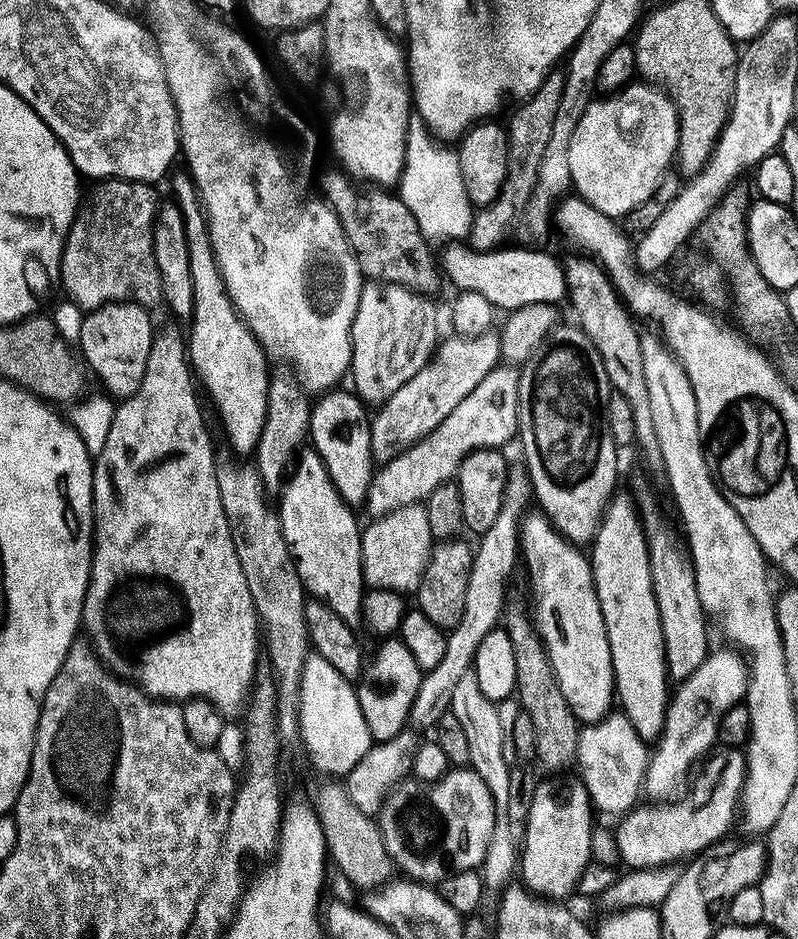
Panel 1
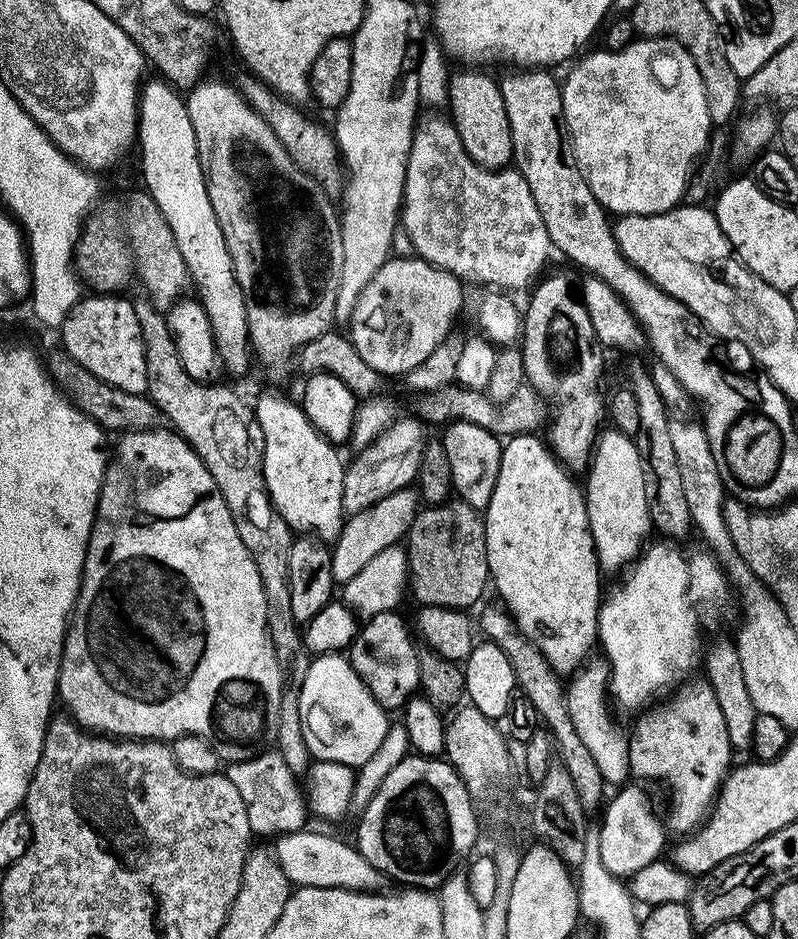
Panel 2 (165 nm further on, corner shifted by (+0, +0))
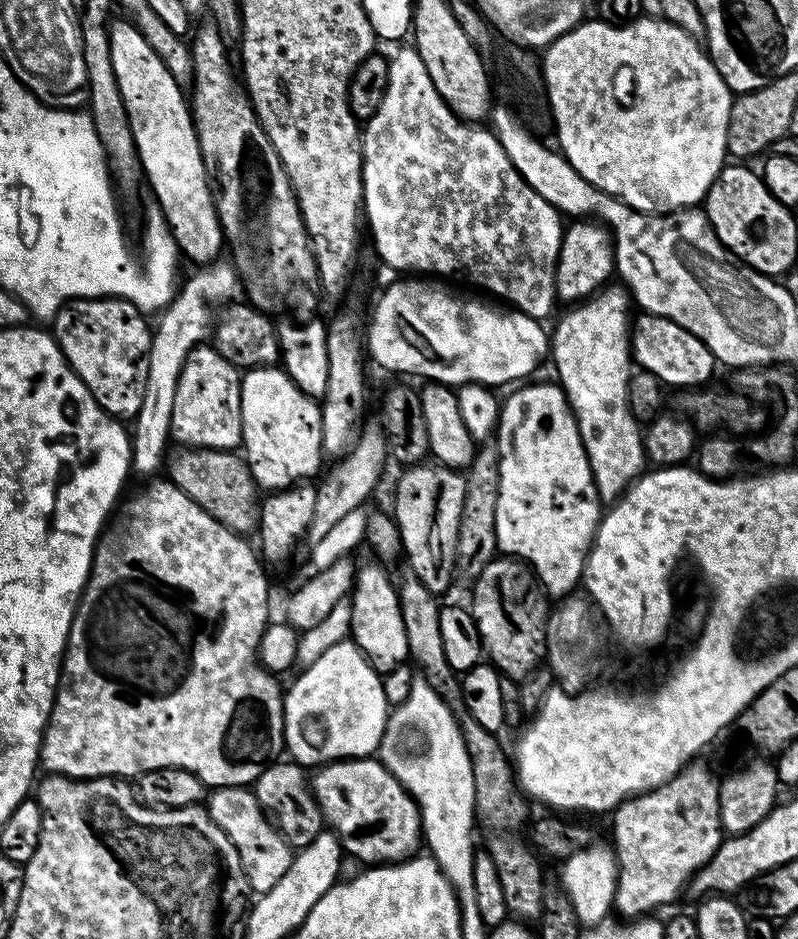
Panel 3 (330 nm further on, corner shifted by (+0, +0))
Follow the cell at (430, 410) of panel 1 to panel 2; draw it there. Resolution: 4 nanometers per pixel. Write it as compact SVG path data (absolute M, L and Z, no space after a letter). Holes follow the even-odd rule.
M397 419L388 431L382 433L370 446L355 453L356 461L349 463L344 470L342 486L342 506L345 513L351 514L366 510L382 501L390 494L403 488L411 488L417 483L420 459L423 458L426 433L425 425L419 419Z

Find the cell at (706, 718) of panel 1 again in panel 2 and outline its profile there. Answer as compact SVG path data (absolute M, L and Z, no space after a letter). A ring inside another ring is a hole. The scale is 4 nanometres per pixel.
M624 786L612 801L607 801L608 808L616 812L612 824L599 825L601 834L602 863L610 875L619 878L631 878L635 872L642 870L642 866L650 866L650 862L661 859L664 848L665 829L656 821L656 816L652 812L644 812L640 816L640 824L632 824L636 812L640 812L647 806L648 800L636 788Z

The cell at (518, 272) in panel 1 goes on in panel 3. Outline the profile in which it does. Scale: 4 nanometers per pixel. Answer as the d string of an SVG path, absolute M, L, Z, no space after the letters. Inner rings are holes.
M640 314L640 317L635 317L634 320L634 327L631 329L630 332L630 351L634 357L635 363L639 365L639 367L642 367L646 369L647 372L650 374L654 374L657 376L657 378L660 379L661 385L669 386L668 384L681 384L681 389L684 390L692 390L695 389L697 386L704 386L709 383L708 379L712 376L712 364L714 365L714 357L712 354L712 351L708 349L707 344L703 344L702 341L698 339L694 334L690 334L688 331L685 330L682 326L678 326L674 323L672 320L666 319L664 316L654 316L651 314Z

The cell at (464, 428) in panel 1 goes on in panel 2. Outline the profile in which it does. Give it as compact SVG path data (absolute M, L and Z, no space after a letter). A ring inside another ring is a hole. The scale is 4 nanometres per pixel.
M411 487L388 495L366 510L351 513L345 519L339 538L331 549L331 573L334 574L336 582L343 584L350 581L371 558L375 558L382 550L395 547L407 535L419 510L419 493Z

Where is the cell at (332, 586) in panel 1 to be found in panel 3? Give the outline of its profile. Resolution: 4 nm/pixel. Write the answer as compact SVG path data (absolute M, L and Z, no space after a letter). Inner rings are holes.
M280 366L250 368L240 381L242 449L252 478L264 490L283 490L307 481L320 468L321 405L307 396Z

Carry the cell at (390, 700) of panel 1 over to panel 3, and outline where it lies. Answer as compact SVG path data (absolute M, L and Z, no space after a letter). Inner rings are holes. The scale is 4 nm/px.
M372 562L354 576L354 587L350 592L352 605L351 639L363 652L369 664L381 674L387 674L401 667L409 659L406 642L406 626L402 622L400 597L395 583L388 581L385 569Z

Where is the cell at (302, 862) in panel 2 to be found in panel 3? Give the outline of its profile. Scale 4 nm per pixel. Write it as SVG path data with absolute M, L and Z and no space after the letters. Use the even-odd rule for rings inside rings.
M244 786L220 788L215 789L211 796L206 806L209 816L227 834L232 844L238 849L241 868L248 880L249 887L254 892L257 891L258 894L269 892L289 869L294 855L293 847L273 826L251 789Z

